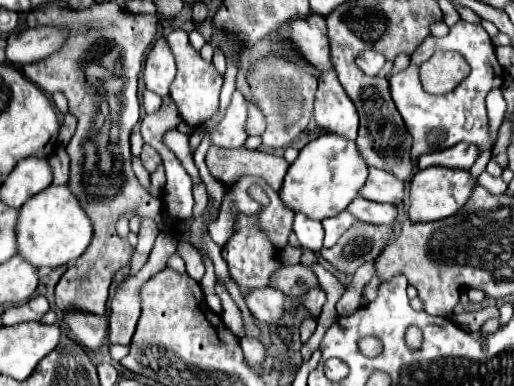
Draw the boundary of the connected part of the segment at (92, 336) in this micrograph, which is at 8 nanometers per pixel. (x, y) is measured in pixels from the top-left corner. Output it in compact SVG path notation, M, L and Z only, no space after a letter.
M70 310L64 316L66 324L70 326L70 332L78 340L80 346L86 346L90 352L100 352L104 346L108 346L108 324L106 318L84 314L78 310Z

